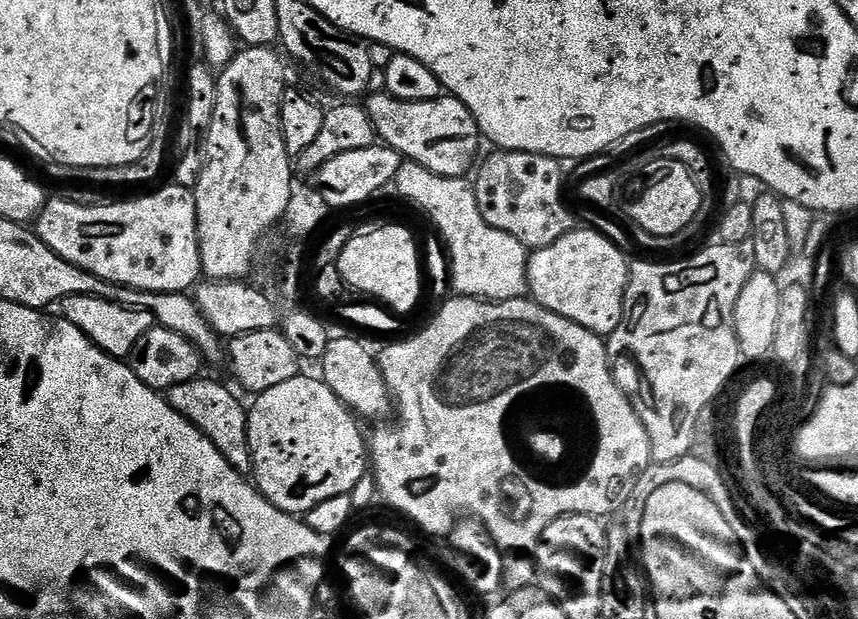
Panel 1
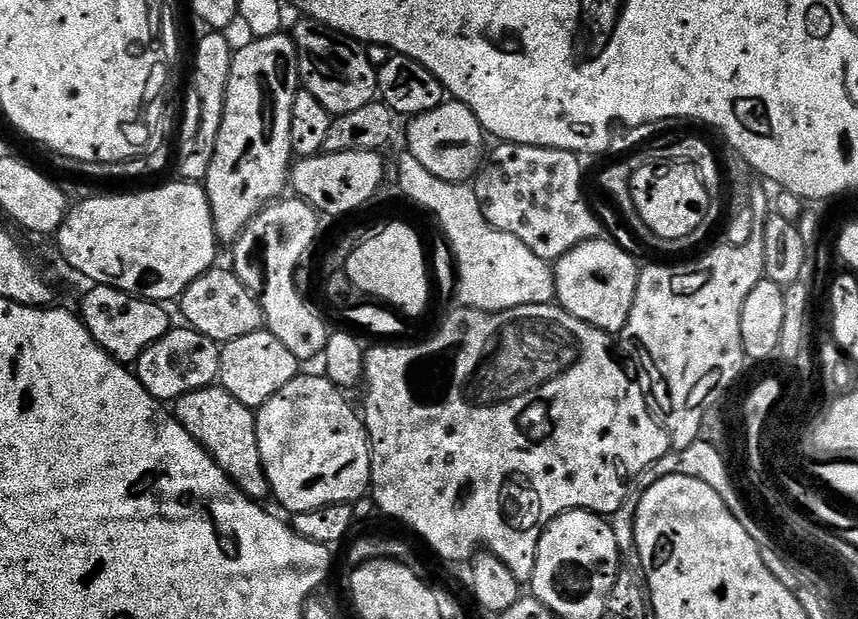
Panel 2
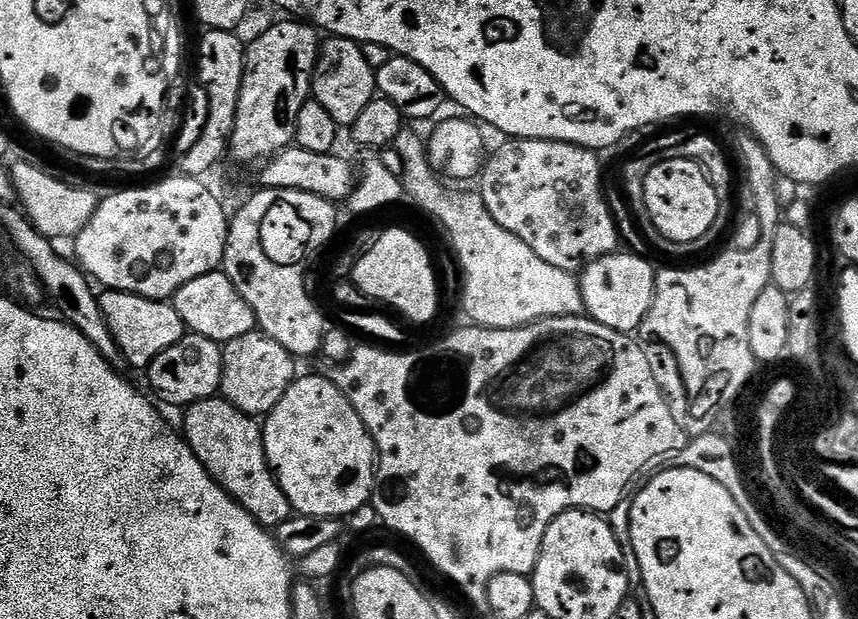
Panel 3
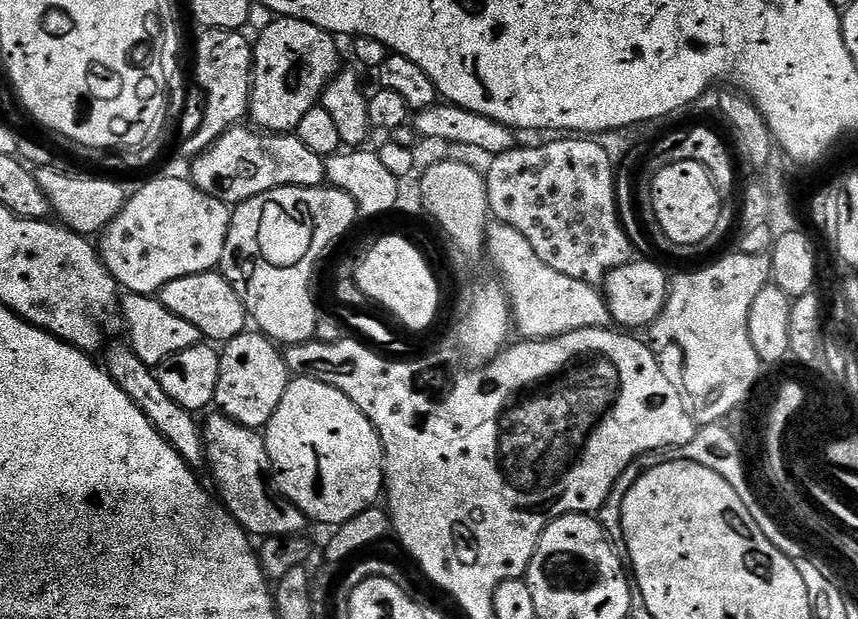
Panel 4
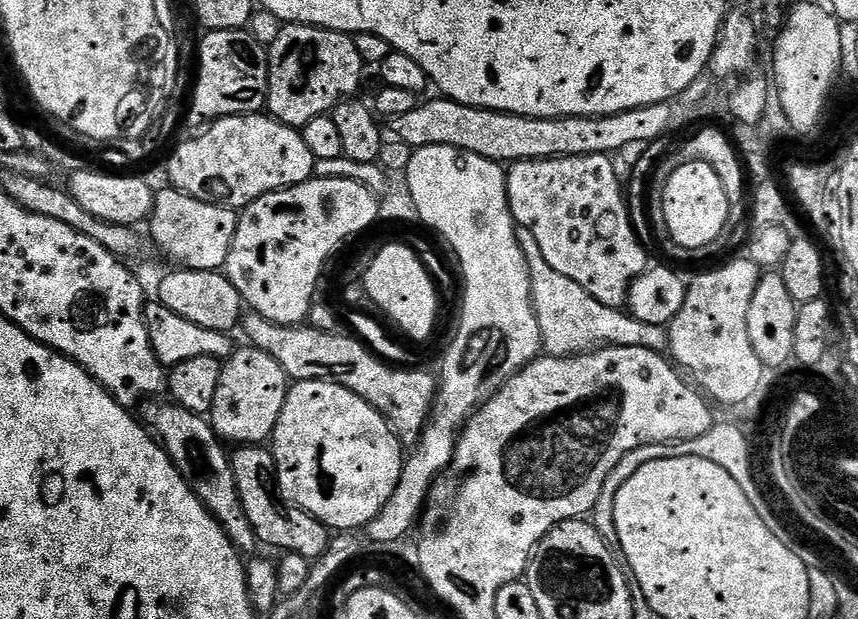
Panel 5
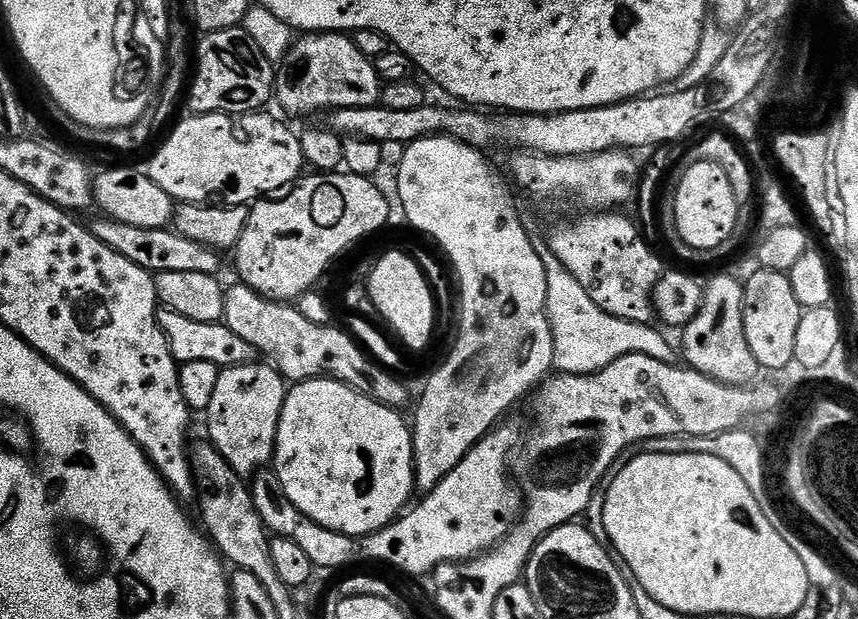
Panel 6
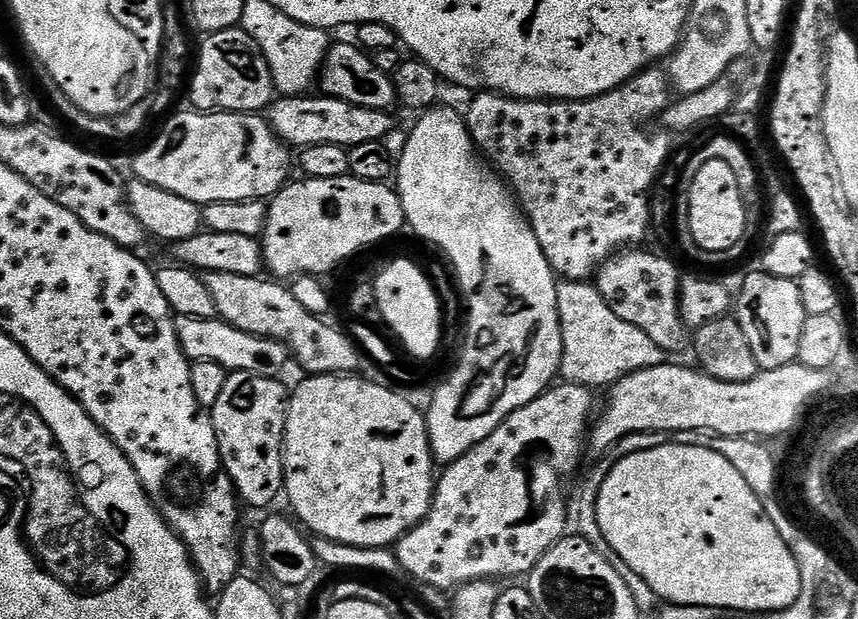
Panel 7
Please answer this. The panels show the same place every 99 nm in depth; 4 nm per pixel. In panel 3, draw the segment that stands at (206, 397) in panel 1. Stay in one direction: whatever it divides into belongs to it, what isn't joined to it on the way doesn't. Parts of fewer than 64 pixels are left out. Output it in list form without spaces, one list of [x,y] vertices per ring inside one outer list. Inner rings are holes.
[[[217,394],[184,409],[182,435],[214,482],[218,482],[218,486],[222,486],[222,490],[226,490],[226,494],[230,494],[230,498],[234,498],[234,502],[238,502],[238,506],[242,506],[242,510],[263,528],[274,530],[292,517],[292,504],[268,467],[264,429],[257,417],[238,410],[238,406]]]

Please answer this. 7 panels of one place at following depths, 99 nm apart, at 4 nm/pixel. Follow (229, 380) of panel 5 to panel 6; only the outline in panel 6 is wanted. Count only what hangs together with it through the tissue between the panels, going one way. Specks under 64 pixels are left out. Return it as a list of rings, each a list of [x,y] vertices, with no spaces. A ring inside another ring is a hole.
[[[249,362],[221,371],[206,413],[206,436],[239,476],[251,478],[273,463],[285,395],[284,377],[267,363]]]

